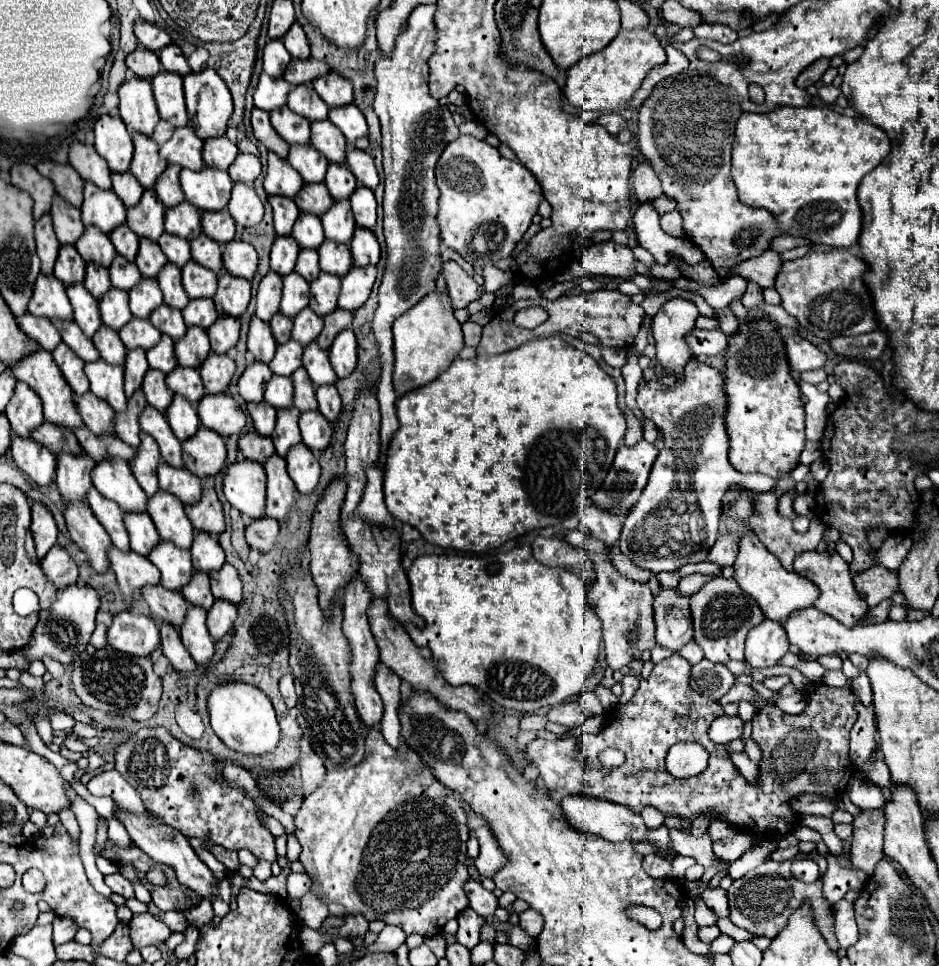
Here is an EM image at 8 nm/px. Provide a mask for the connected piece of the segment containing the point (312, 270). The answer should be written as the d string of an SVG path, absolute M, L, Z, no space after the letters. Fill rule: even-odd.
M300 249L298 261L296 261L296 271L306 279L312 281L320 273L318 267L318 251L316 249Z

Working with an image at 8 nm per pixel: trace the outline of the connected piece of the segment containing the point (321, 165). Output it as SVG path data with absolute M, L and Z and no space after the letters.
M310 143L308 145L290 145L290 153L286 159L302 175L302 179L306 183L324 181L328 159L324 159L324 155L320 155L320 151L316 151L316 147L312 147Z

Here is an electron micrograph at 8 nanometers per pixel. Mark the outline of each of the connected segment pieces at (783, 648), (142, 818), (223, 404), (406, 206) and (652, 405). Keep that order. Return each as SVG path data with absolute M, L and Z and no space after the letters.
M766 619L748 633L746 639L746 659L752 669L774 667L778 659L788 651L790 643L784 635L780 623Z
M114 805L114 811L116 811L116 819L126 827L130 839L132 839L144 853L148 853L154 861L172 865L172 867L176 869L178 881L180 881L182 885L186 885L186 887L190 887L192 891L200 893L204 899L214 899L214 897L218 895L218 883L216 883L212 871L206 867L206 863L202 863L202 861L198 859L198 855L196 855L194 849L190 847L188 839L186 839L180 831L176 831L176 829L168 827L168 825L152 823L152 819L148 819L150 815L134 815L134 813L130 813L130 811L118 807L118 805Z
M206 393L198 401L198 417L204 427L216 431L222 437L242 433L246 425L246 415L228 393L218 393L218 395Z
M420 5L416 7L410 17L408 17L408 27L396 37L396 47L392 51L392 57L380 55L376 61L376 79L378 79L378 89L376 89L376 99L374 99L374 111L380 119L382 125L382 151L384 151L384 175L386 175L386 185L384 185L384 237L386 237L386 249L388 249L388 259L386 259L386 271L382 277L380 285L380 305L376 309L374 321L372 321L372 331L376 335L376 341L380 345L380 359L382 359L382 375L380 383L376 389L376 397L380 401L380 413L382 413L382 457L380 463L384 463L384 455L390 443L390 437L398 429L398 419L396 419L396 393L392 387L392 369L394 369L394 349L392 349L392 323L400 315L404 315L410 307L414 307L424 295L436 289L436 275L440 271L440 225L438 225L438 199L440 191L436 187L434 179L434 167L436 161L440 159L440 153L448 143L452 143L460 133L458 125L452 121L452 113L448 111L446 105L440 105L434 97L430 97L428 91L428 57L434 49L434 11L436 5Z
M692 359L686 369L686 381L678 391L649 391L647 384L640 384L636 403L642 415L652 419L662 431L664 447L650 471L648 485L624 521L620 551L634 565L652 573L676 571L686 563L706 561L718 537L724 491L732 483L755 492L774 491L776 482L761 473L742 474L730 465L728 437L724 433L722 375L706 363Z

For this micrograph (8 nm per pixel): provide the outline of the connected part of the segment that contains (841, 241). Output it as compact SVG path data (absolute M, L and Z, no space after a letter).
M778 107L766 115L742 113L736 123L732 149L732 179L744 205L776 213L778 225L788 235L808 237L812 243L852 247L862 229L862 209L856 197L858 185L890 153L888 135L860 117L838 115L826 107Z

